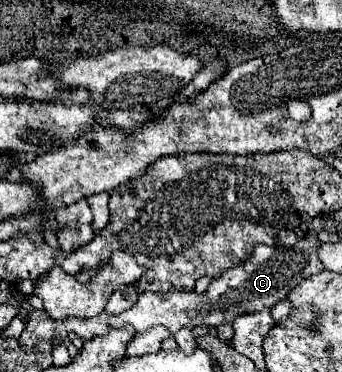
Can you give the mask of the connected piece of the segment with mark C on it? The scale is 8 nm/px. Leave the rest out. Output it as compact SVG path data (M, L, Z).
M306 236L300 240L296 246L266 246L266 244L256 244L252 254L244 258L238 266L226 270L222 276L214 278L212 284L204 294L198 294L196 290L168 290L168 292L142 292L138 296L138 302L120 312L120 314L100 314L94 318L62 318L54 320L42 310L32 310L30 312L30 324L18 338L18 344L22 350L32 352L38 340L52 342L54 338L68 340L70 334L78 334L82 340L92 340L96 334L108 334L110 330L116 328L128 328L134 326L136 334L142 334L154 326L166 326L172 334L176 334L180 328L196 328L196 326L206 326L206 328L218 328L222 324L234 322L238 316L252 314L266 310L274 306L276 302L284 300L288 292L304 278L322 272L322 266L316 258L320 242L312 236Z

